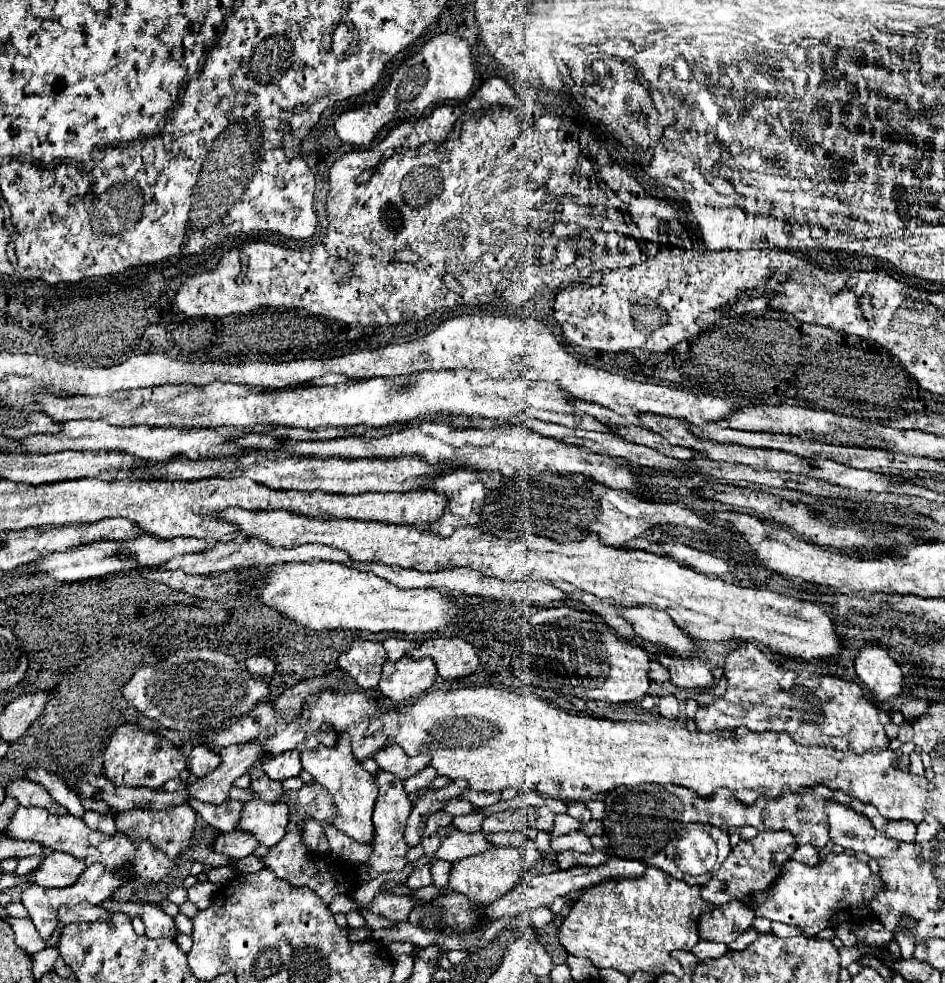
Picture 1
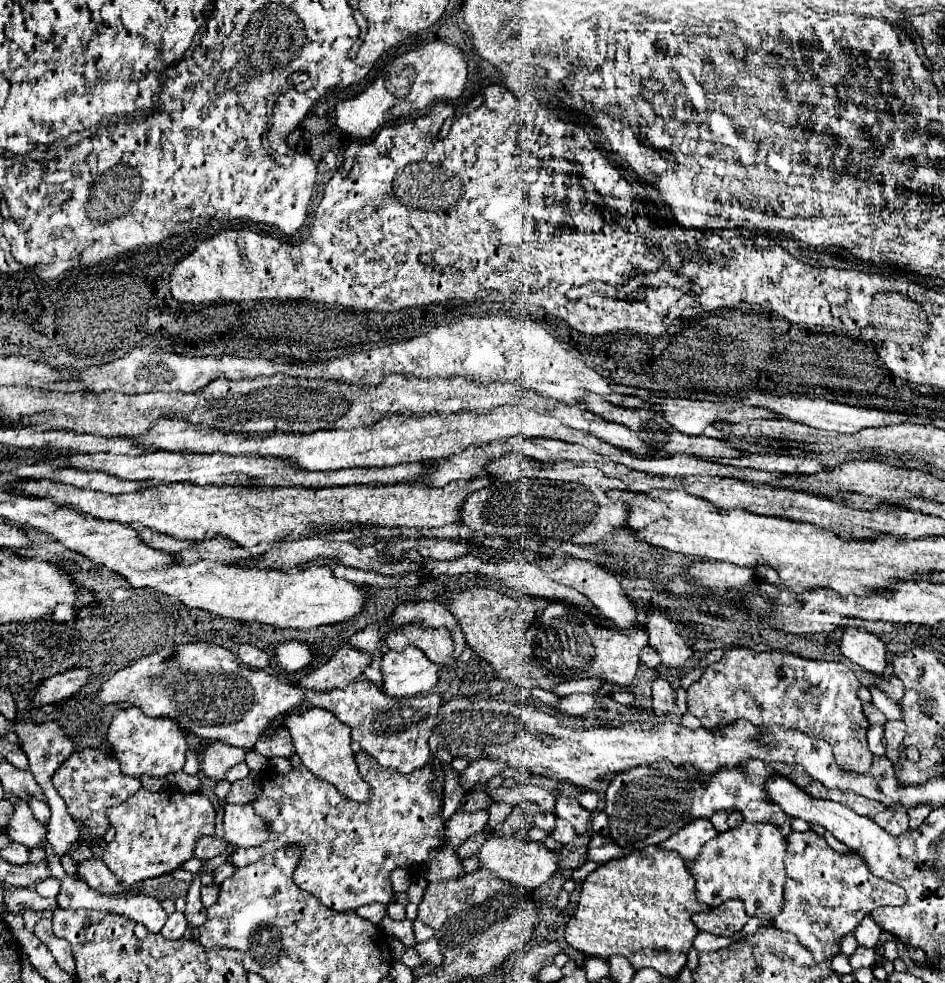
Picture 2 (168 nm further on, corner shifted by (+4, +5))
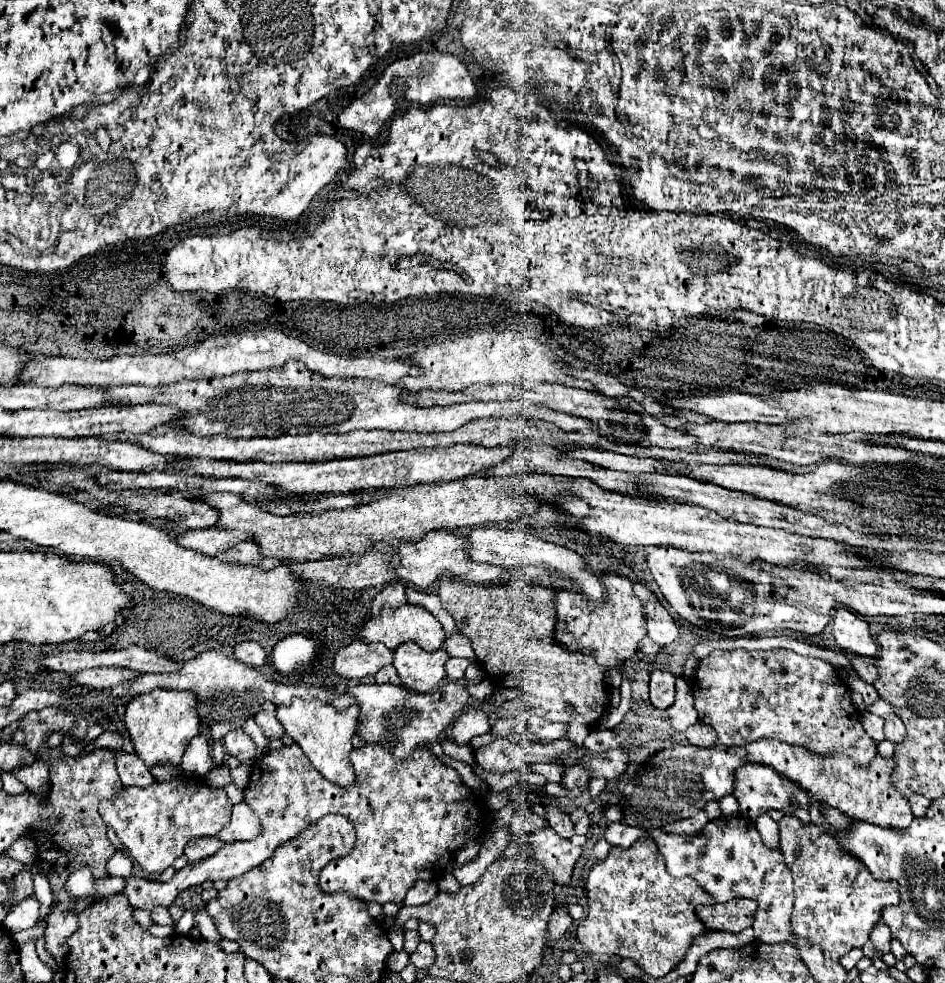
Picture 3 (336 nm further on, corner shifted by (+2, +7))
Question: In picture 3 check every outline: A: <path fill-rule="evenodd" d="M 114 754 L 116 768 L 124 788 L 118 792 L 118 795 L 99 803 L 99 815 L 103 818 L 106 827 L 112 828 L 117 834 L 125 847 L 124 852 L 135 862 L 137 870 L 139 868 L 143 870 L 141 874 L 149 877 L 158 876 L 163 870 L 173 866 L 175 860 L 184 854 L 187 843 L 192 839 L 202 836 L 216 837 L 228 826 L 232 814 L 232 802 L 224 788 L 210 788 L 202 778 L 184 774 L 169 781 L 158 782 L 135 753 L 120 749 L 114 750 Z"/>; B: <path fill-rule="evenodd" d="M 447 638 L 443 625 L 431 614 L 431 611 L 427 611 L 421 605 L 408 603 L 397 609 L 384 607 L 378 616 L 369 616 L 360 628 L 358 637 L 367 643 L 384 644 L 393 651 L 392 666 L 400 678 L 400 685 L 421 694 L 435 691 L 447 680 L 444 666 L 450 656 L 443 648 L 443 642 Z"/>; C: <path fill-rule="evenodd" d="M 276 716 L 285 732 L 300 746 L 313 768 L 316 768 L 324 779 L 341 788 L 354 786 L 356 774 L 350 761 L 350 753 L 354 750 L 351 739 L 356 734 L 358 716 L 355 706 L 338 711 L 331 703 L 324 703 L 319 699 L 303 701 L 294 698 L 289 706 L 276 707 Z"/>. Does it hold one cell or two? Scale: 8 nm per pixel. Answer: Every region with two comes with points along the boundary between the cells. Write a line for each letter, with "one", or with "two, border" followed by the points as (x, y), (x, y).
A: two, border (156, 781), (146, 786), (124, 787)
B: two, border (442, 647), (433, 651), (426, 651), (415, 641), (409, 640), (401, 643), (394, 651)
C: one

